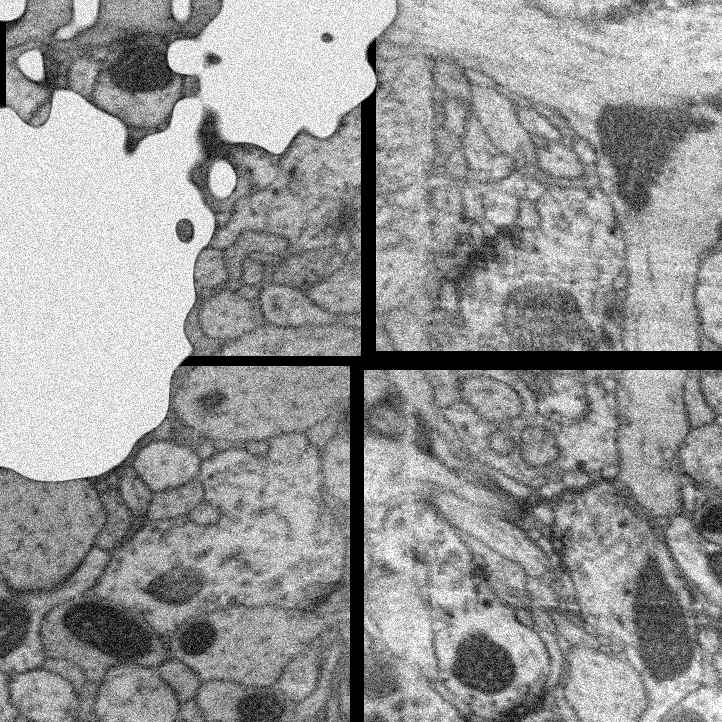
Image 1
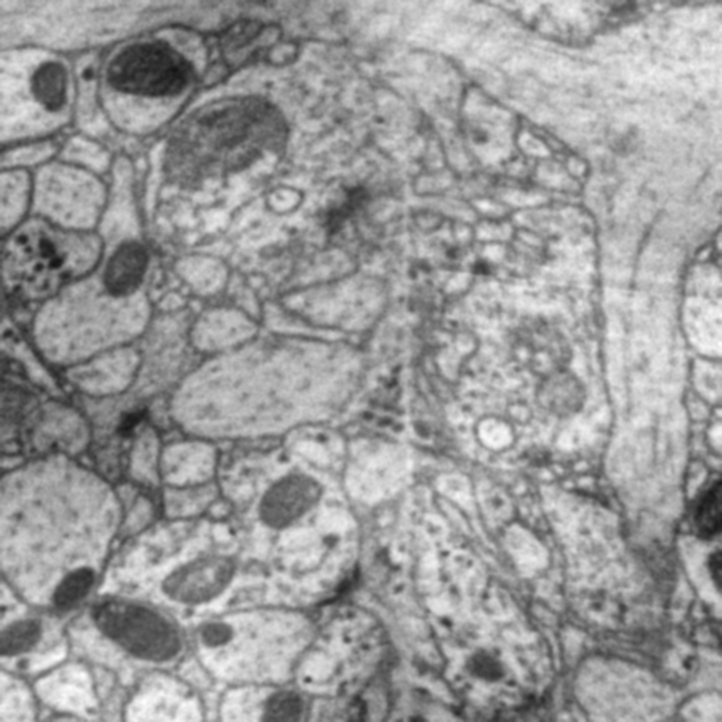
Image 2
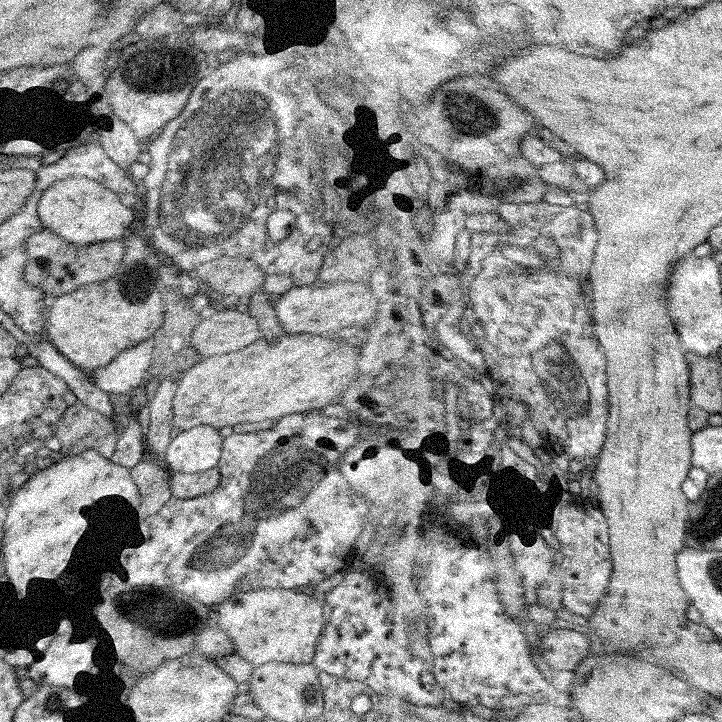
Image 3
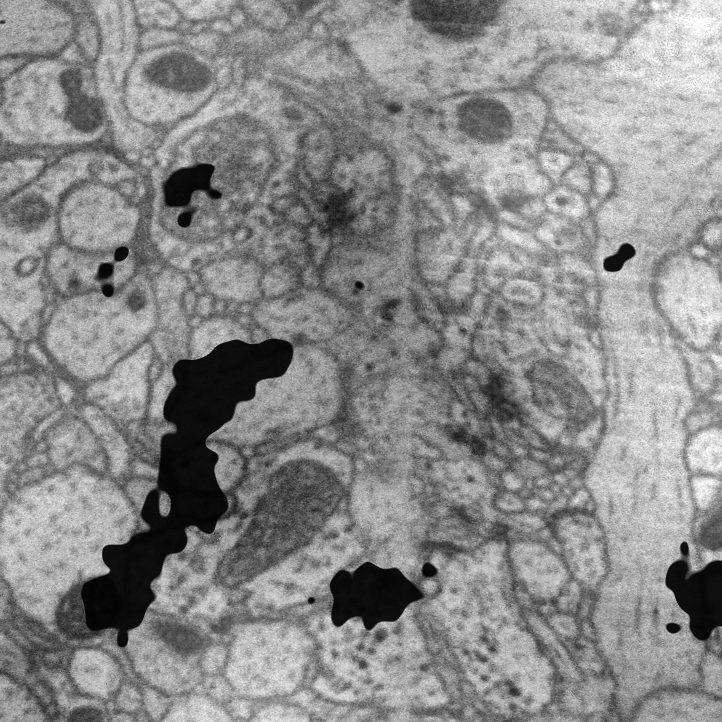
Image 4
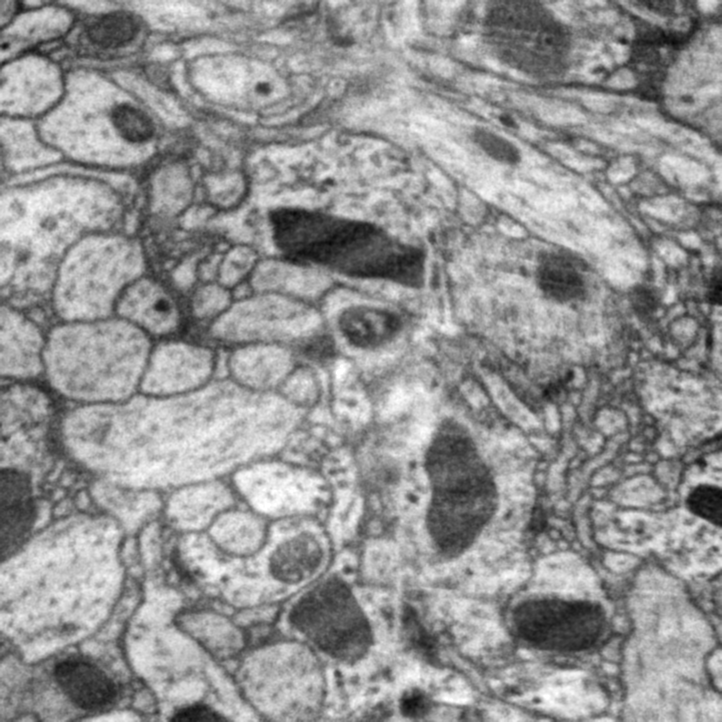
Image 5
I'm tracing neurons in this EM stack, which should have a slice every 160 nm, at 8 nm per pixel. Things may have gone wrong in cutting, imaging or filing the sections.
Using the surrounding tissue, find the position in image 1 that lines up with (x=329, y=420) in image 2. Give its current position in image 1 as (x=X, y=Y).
(x=318, y=424)

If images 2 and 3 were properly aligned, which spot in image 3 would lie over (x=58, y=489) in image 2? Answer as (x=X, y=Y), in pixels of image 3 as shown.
(x=79, y=479)

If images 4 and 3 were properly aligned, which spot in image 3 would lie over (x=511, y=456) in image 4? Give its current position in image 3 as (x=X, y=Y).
(x=526, y=452)

